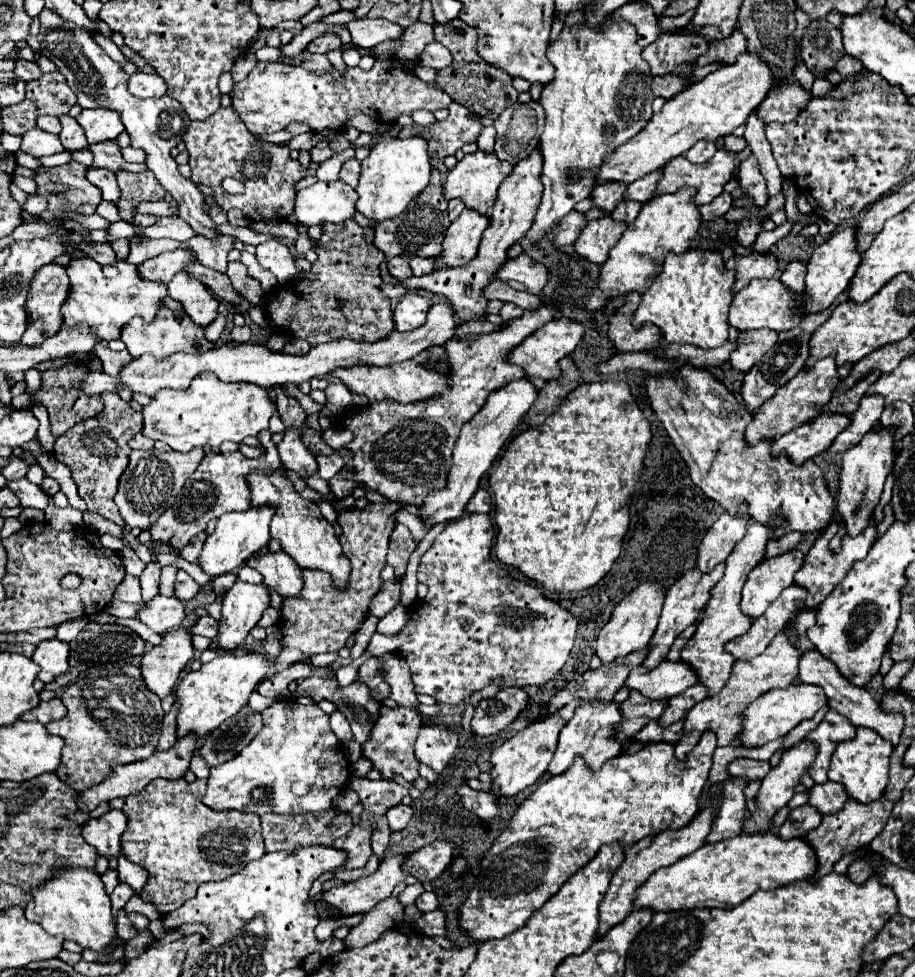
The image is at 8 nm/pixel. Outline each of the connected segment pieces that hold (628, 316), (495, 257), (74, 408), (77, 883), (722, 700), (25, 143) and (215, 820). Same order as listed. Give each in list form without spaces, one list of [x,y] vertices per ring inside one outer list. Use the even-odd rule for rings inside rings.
[[[628,293],[624,305],[612,313],[608,321],[608,339],[618,353],[626,351],[650,351],[660,347],[662,333],[656,325],[646,323],[640,329],[632,325],[632,313],[640,303],[640,293]]]
[[[534,149],[530,157],[526,157],[524,161],[520,161],[514,171],[502,181],[500,189],[498,189],[498,197],[496,203],[492,207],[492,223],[490,227],[484,231],[482,235],[482,243],[478,249],[476,259],[472,259],[468,265],[462,265],[458,269],[436,269],[430,275],[424,277],[406,277],[404,281],[396,279],[402,287],[406,287],[408,291],[438,291],[442,295],[446,295],[452,305],[454,311],[460,319],[460,323],[478,319],[482,315],[486,315],[486,299],[482,295],[482,289],[494,279],[494,273],[498,271],[498,267],[504,263],[506,259],[506,249],[510,245],[514,245],[516,241],[520,241],[524,237],[524,233],[530,229],[532,221],[534,221],[534,213],[538,209],[540,197],[542,197],[542,181],[540,181],[540,169],[542,169],[542,153],[540,149]]]
[[[68,365],[56,371],[46,371],[42,373],[42,387],[36,395],[36,399],[40,403],[46,405],[48,415],[50,415],[50,425],[52,425],[52,433],[54,437],[64,435],[72,425],[76,425],[82,419],[94,417],[96,413],[102,411],[102,399],[100,397],[86,397],[80,389],[80,381],[86,375],[86,367],[76,367],[76,365]]]
[[[64,869],[56,879],[40,885],[34,891],[34,899],[26,905],[26,917],[32,923],[42,925],[50,935],[62,935],[68,941],[76,941],[82,949],[106,951],[116,939],[116,919],[112,917],[110,897],[104,883],[90,869]]]
[[[818,607],[814,609],[802,609],[796,619],[792,621],[790,625],[790,631],[784,629],[780,631],[780,635],[776,635],[772,639],[772,643],[768,645],[768,649],[754,657],[752,661],[736,661],[734,667],[732,667],[732,673],[730,673],[730,679],[726,681],[722,693],[718,695],[712,695],[712,697],[706,697],[704,701],[696,703],[688,715],[686,715],[686,721],[684,721],[684,737],[676,743],[676,757],[678,759],[684,759],[686,753],[690,753],[690,749],[700,741],[702,733],[706,729],[714,731],[716,737],[718,737],[718,745],[730,745],[734,741],[734,737],[740,733],[740,725],[744,723],[744,709],[756,699],[760,697],[762,693],[774,689],[774,687],[788,687],[794,683],[794,679],[798,677],[798,663],[800,663],[800,653],[806,653],[808,649],[814,649],[814,645],[808,641],[806,637],[806,631],[816,625],[816,613],[818,613]],[[790,635],[796,637],[796,643],[792,645],[792,639]]]
[[[34,127],[22,135],[22,147],[20,149],[32,157],[44,157],[44,155],[54,155],[54,153],[64,151],[58,135],[46,133],[38,127]]]
[[[156,779],[144,791],[126,797],[128,829],[122,833],[122,851],[130,861],[144,865],[148,871],[148,883],[140,897],[160,913],[170,913],[196,897],[200,883],[222,881],[240,871],[248,861],[264,855],[260,817],[234,809],[216,813],[202,803],[204,789],[206,781],[202,779],[194,783],[186,779]]]

